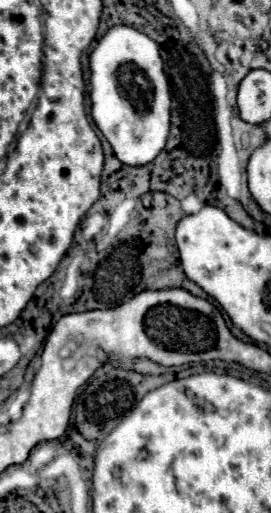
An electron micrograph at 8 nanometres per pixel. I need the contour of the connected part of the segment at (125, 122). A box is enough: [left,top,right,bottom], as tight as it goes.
[90,26,172,166]

